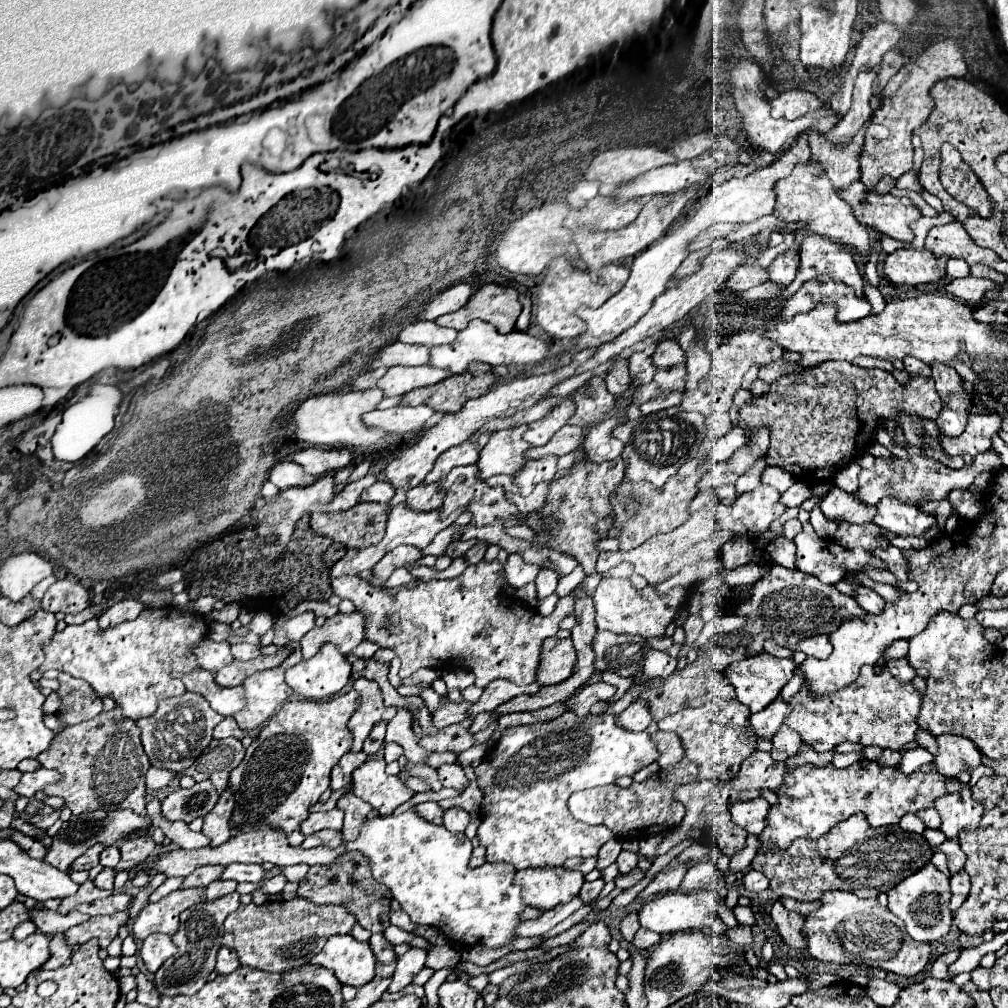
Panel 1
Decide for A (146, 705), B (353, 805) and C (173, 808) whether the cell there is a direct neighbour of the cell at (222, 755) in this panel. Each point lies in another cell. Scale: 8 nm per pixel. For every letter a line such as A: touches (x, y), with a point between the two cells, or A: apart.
A: apart
B: apart
C: touches (211, 783)

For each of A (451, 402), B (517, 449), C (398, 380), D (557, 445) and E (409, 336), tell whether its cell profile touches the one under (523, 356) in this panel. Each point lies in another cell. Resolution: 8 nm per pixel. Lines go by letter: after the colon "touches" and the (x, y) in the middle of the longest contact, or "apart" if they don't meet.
A: touches (469, 364)
B: apart
C: touches (440, 368)
D: apart
E: touches (445, 343)

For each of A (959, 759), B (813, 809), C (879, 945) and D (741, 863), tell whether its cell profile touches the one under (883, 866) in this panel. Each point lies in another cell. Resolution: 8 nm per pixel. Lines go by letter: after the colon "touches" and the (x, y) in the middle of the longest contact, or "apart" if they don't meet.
A: apart
B: touches (832, 828)
C: touches (847, 891)
D: touches (751, 861)

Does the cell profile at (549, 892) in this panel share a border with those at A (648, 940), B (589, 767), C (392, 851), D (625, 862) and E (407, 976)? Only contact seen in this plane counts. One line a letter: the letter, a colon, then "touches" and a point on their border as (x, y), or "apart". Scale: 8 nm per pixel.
A: apart
B: touches (539, 866)
C: touches (520, 889)
D: apart
E: apart

